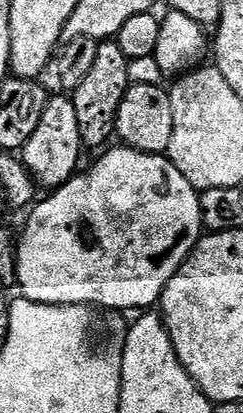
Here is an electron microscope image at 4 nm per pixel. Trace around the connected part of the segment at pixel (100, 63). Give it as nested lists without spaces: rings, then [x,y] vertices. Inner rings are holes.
[[[100,41],[93,68],[86,73],[85,80],[81,80],[81,84],[77,84],[77,88],[70,95],[73,109],[77,112],[77,128],[81,131],[81,140],[88,151],[98,151],[112,141],[110,138],[115,134],[117,108],[121,106],[127,87],[132,85],[129,80],[128,61],[125,52],[121,52],[118,41]]]

